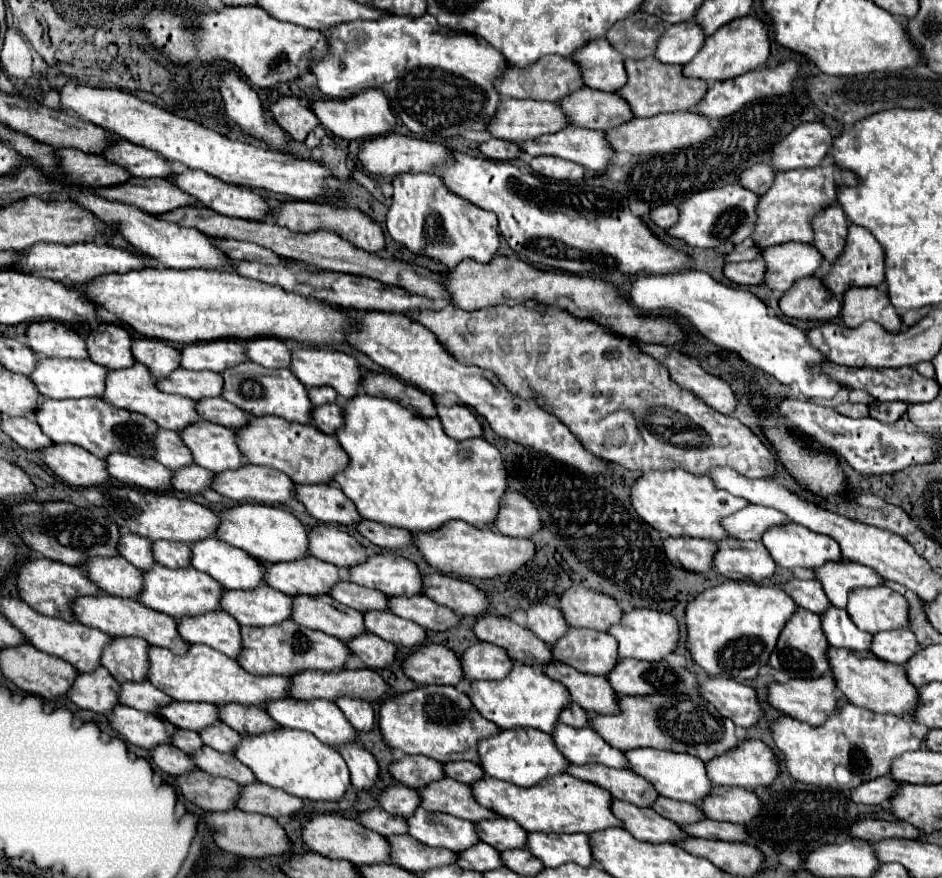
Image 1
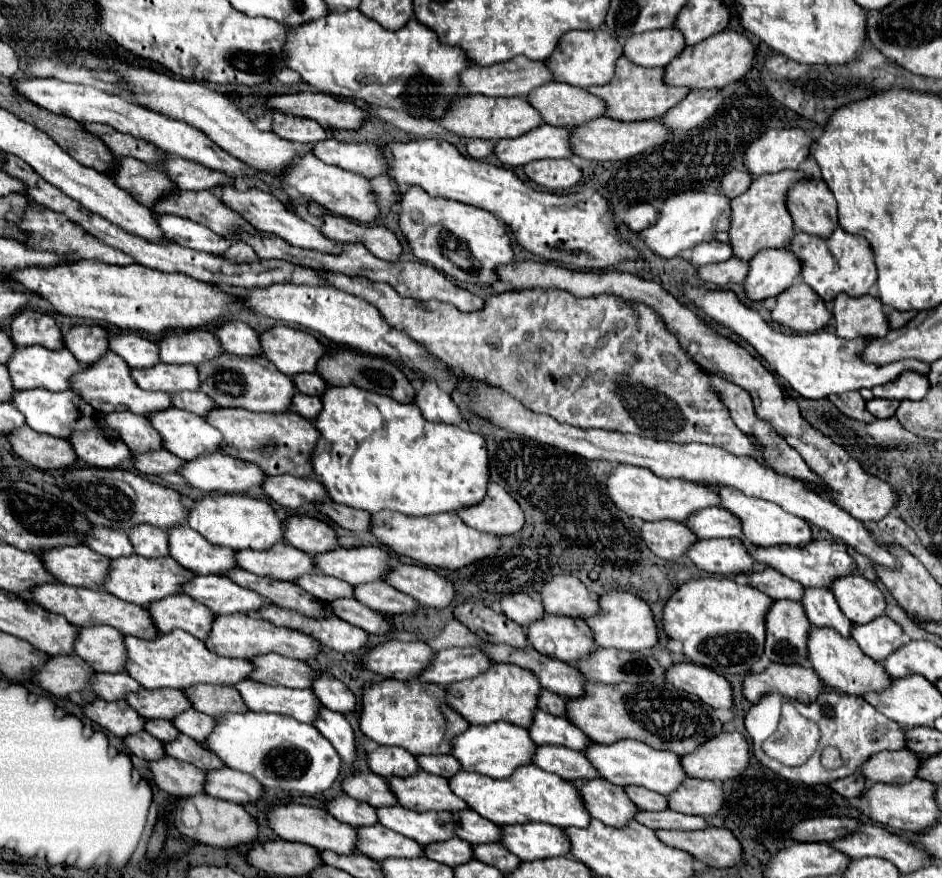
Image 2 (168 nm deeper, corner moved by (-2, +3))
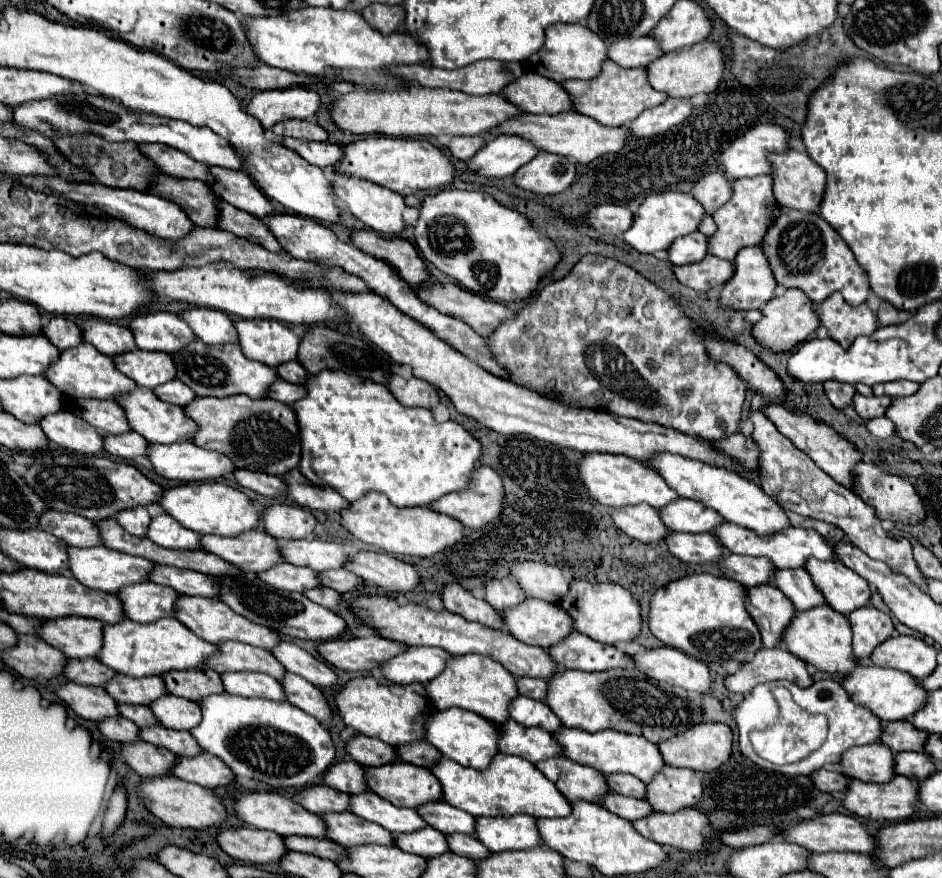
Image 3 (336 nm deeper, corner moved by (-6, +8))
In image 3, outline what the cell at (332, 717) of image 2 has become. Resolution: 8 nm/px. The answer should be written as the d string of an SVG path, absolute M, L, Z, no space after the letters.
M287 672L285 674L285 680L283 680L283 688L285 688L285 694L287 694L287 700L305 710L307 714L311 714L313 718L317 718L321 724L329 724L335 714L333 714L333 708L329 706L329 702L325 700L323 692L315 686L311 686L305 678L297 676L297 674L291 674Z

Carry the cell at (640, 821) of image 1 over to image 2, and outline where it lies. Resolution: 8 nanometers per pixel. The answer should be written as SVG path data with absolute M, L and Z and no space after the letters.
M605 779L589 781L571 781L581 793L581 801L593 819L603 821L605 825L623 827L627 821L633 821L637 807L629 801L623 787L611 785Z

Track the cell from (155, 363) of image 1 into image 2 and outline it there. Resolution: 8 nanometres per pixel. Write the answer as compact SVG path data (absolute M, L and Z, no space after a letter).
M109 333L109 351L123 357L129 367L149 367L159 361L159 349L153 341L137 333Z

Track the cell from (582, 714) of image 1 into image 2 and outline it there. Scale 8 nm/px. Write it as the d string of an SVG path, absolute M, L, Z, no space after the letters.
M541 689L537 701L539 701L539 709L545 713L551 713L557 717L565 715L565 699L559 697L557 693L549 693L547 689Z

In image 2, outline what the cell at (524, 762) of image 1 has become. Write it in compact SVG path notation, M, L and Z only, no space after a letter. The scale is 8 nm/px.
M505 721L489 723L489 725L469 725L469 729L453 739L451 755L461 763L465 771L475 771L481 775L489 775L495 779L509 777L519 765L529 765L535 753L535 743L529 737L529 731L517 725L509 725Z

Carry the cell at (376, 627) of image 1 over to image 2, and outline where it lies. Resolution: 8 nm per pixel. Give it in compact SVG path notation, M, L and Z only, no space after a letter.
M341 597L337 601L329 601L327 607L335 613L335 617L375 635L387 635L391 629L391 623L377 611L353 601L351 597Z

